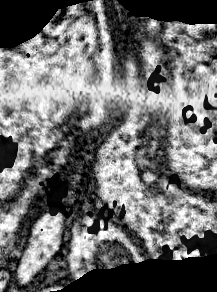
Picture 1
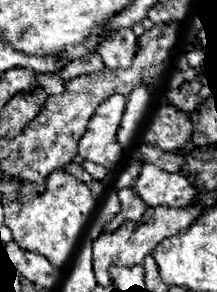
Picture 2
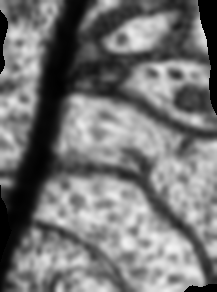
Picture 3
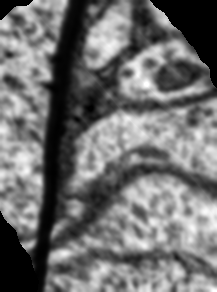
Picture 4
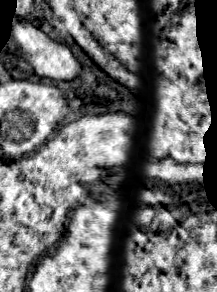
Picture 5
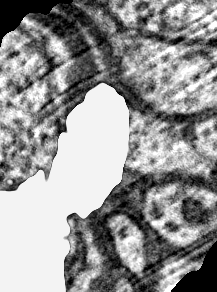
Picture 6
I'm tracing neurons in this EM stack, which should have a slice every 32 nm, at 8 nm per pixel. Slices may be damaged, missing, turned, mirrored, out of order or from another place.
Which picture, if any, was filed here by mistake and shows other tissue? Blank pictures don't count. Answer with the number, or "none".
2

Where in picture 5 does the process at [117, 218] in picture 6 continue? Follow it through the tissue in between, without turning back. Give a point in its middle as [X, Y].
[49, 60]

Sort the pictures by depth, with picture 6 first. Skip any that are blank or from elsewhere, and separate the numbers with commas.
6, 3, 4, 1, 5

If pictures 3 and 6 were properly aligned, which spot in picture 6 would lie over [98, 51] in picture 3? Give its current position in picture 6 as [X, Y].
[114, 210]

